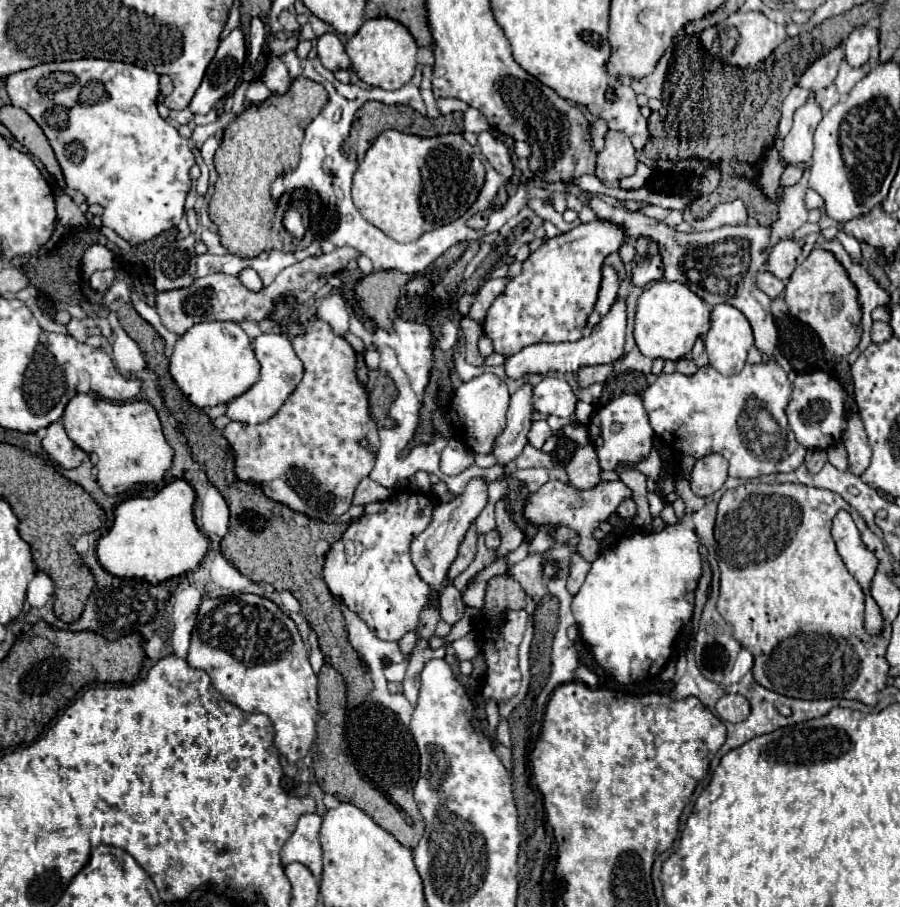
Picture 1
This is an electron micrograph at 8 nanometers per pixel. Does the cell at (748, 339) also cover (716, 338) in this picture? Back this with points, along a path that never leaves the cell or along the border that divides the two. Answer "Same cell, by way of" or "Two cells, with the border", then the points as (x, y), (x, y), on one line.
Same cell, by way of (732, 332)

